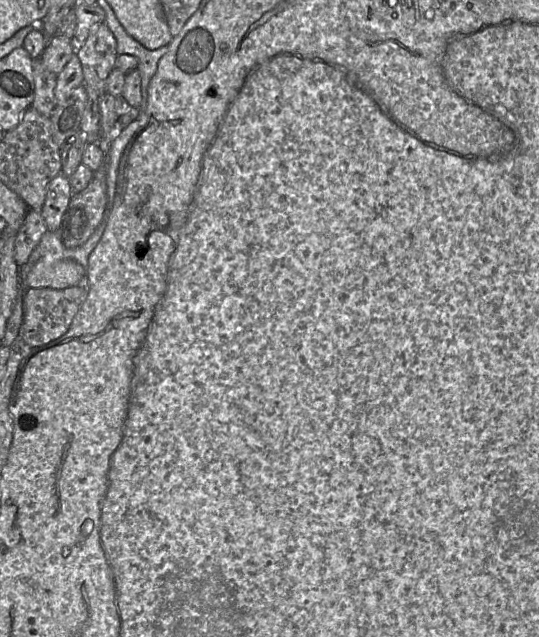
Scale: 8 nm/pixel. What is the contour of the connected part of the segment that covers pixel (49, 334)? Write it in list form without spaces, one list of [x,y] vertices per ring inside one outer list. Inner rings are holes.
[[[84,276],[77,285],[65,289],[27,288],[23,292],[23,323],[19,336],[26,348],[46,345],[69,329],[89,293],[89,280]]]

